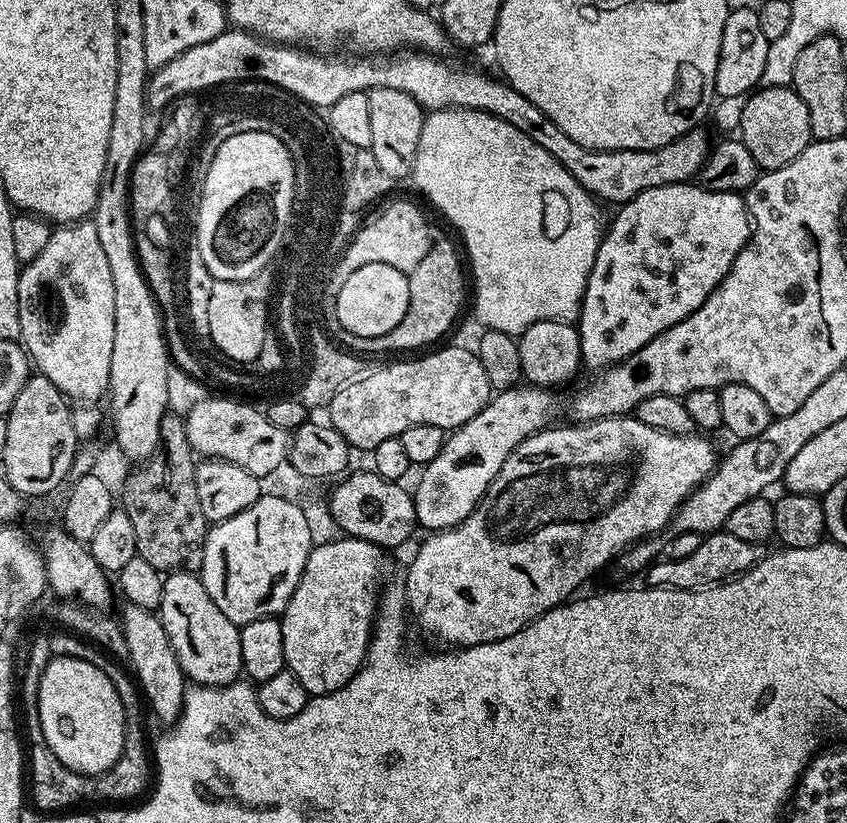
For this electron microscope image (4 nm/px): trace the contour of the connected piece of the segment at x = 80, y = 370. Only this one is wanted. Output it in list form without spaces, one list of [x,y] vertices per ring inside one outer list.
[[[85,218],[79,222],[57,227],[47,245],[43,247],[42,254],[21,267],[18,278],[18,318],[22,347],[28,353],[29,361],[34,362],[35,371],[41,376],[50,378],[50,382],[54,382],[54,386],[58,386],[58,390],[63,392],[69,401],[96,402],[100,395],[108,392],[110,354],[114,354],[114,282],[110,279],[110,266],[106,262],[106,254],[98,242],[98,230],[92,225],[91,219]]]

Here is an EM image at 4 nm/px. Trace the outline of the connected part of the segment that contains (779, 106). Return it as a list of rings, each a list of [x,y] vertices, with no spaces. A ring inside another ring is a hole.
[[[790,86],[761,87],[748,96],[745,109],[742,110],[738,136],[743,140],[746,150],[754,154],[754,162],[761,169],[771,170],[786,166],[794,162],[794,158],[798,158],[798,154],[802,154],[802,150],[806,150],[806,146],[813,141],[806,102],[802,102],[802,98],[798,98],[798,94]]]

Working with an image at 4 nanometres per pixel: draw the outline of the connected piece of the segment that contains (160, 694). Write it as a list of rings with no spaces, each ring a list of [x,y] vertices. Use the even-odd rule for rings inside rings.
[[[125,603],[123,607],[124,613],[119,613],[118,619],[121,628],[124,629],[128,647],[126,660],[127,663],[132,663],[131,671],[134,673],[135,683],[143,699],[152,703],[153,714],[165,724],[164,726],[171,726],[175,724],[184,708],[186,691],[186,677],[174,654],[174,646],[170,646],[170,638],[166,638],[166,630],[156,612],[130,603]]]

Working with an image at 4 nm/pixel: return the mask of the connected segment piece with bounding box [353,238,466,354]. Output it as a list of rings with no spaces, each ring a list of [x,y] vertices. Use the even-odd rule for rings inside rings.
[[[433,239],[430,250],[426,250],[426,258],[422,258],[422,262],[418,262],[418,266],[414,266],[412,272],[407,273],[408,285],[410,286],[410,302],[406,306],[406,314],[402,318],[402,322],[398,322],[398,326],[394,326],[394,330],[390,330],[381,336],[374,338],[362,338],[354,336],[354,343],[366,348],[383,348],[393,349],[397,354],[404,354],[407,348],[424,348],[435,345],[439,336],[447,337],[453,331],[454,325],[457,323],[456,315],[460,312],[460,307],[464,304],[464,276],[466,280],[466,272],[460,269],[460,256],[456,253],[456,248],[448,240]]]

